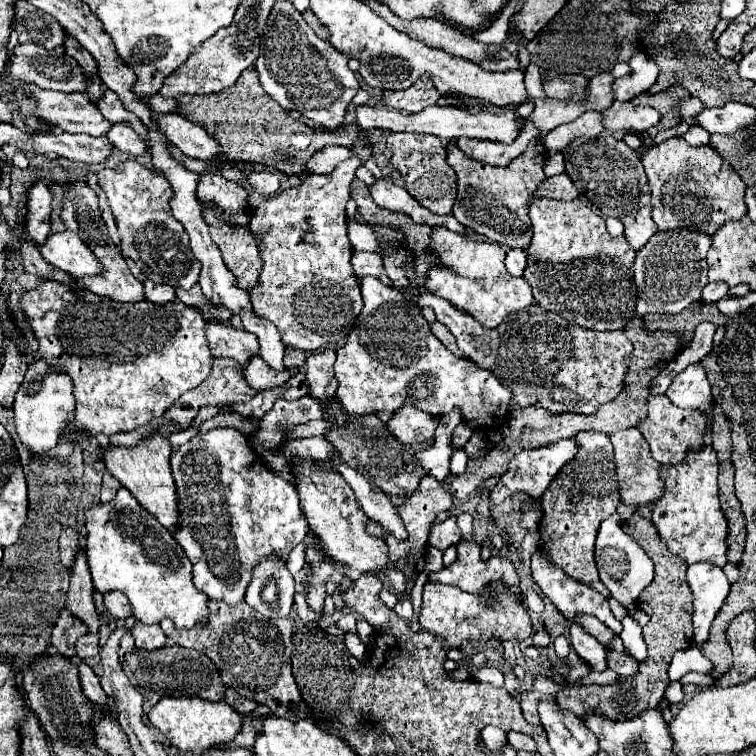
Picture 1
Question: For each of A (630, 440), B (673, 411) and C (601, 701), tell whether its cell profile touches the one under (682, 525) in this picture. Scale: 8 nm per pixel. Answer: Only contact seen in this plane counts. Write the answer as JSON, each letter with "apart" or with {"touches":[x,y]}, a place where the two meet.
{"A":{"touches":[664,484]},"B":{"touches":[685,458]},"C":{"touches":[666,545]}}

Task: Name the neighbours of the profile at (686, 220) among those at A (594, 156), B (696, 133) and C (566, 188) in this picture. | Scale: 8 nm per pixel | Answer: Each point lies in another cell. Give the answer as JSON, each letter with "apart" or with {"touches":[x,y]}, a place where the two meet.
{"A":{"touches":[650,194]},"B":{"touches":[693,145]},"C":"apart"}

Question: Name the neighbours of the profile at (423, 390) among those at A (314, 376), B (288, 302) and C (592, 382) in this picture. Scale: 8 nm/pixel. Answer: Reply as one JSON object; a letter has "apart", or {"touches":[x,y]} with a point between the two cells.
{"A":{"touches":[335,372]},"B":{"touches":[357,316]},"C":{"touches":[495,375]}}

